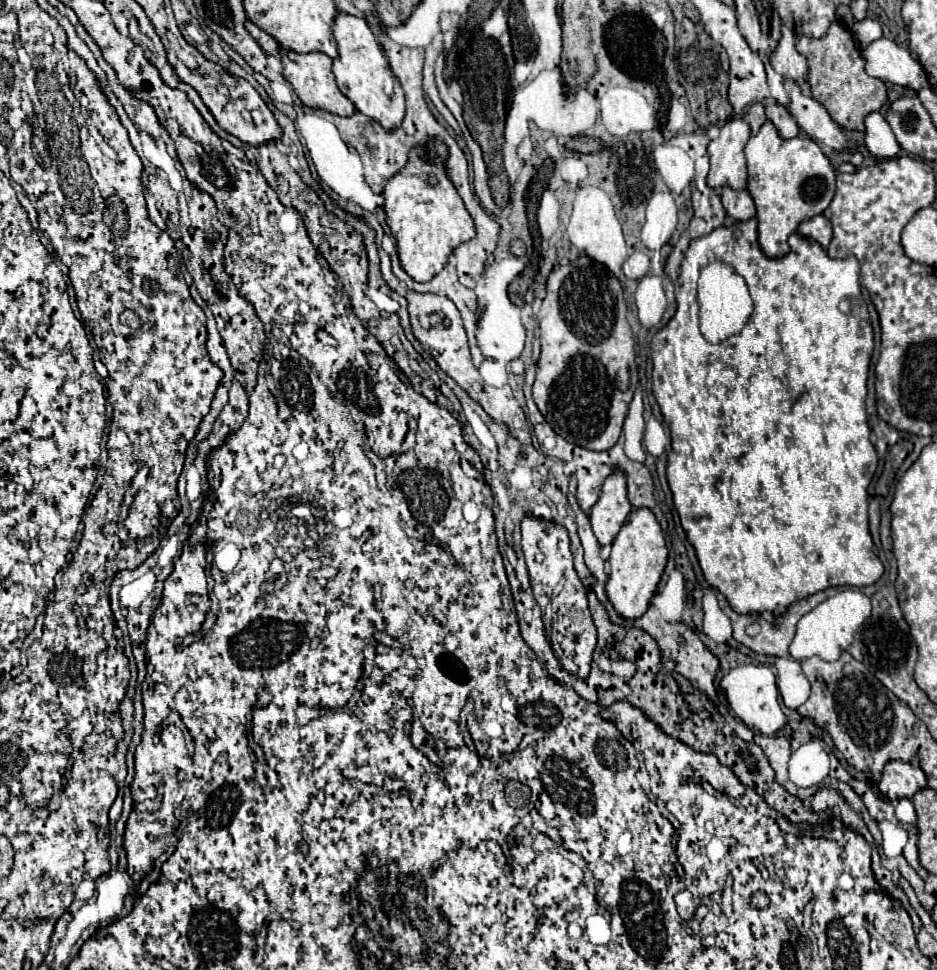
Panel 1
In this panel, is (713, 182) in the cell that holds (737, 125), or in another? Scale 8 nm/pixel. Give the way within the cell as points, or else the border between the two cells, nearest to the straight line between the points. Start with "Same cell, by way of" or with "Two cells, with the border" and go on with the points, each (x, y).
Same cell, by way of (722, 170)

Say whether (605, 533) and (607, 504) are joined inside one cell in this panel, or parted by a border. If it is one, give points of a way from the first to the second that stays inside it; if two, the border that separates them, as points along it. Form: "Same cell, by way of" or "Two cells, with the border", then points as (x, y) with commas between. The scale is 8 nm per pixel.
Same cell, by way of (598, 511)

